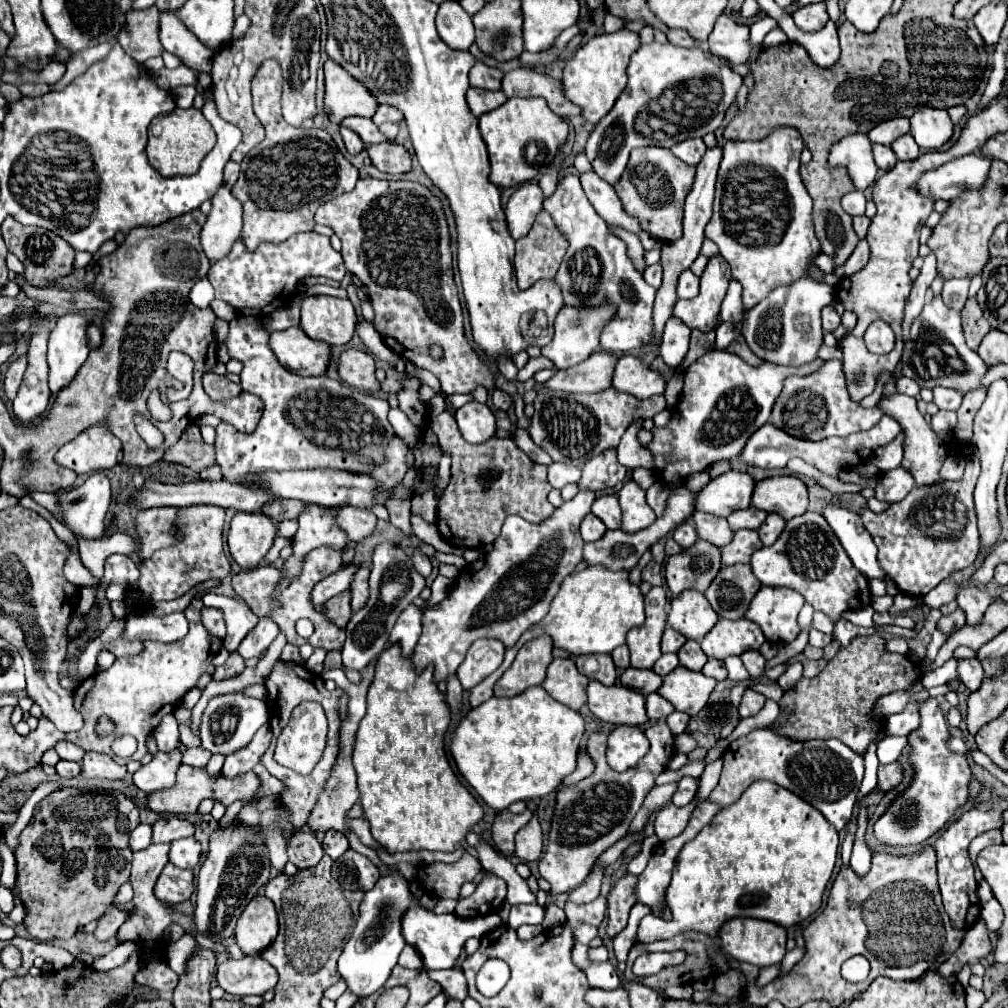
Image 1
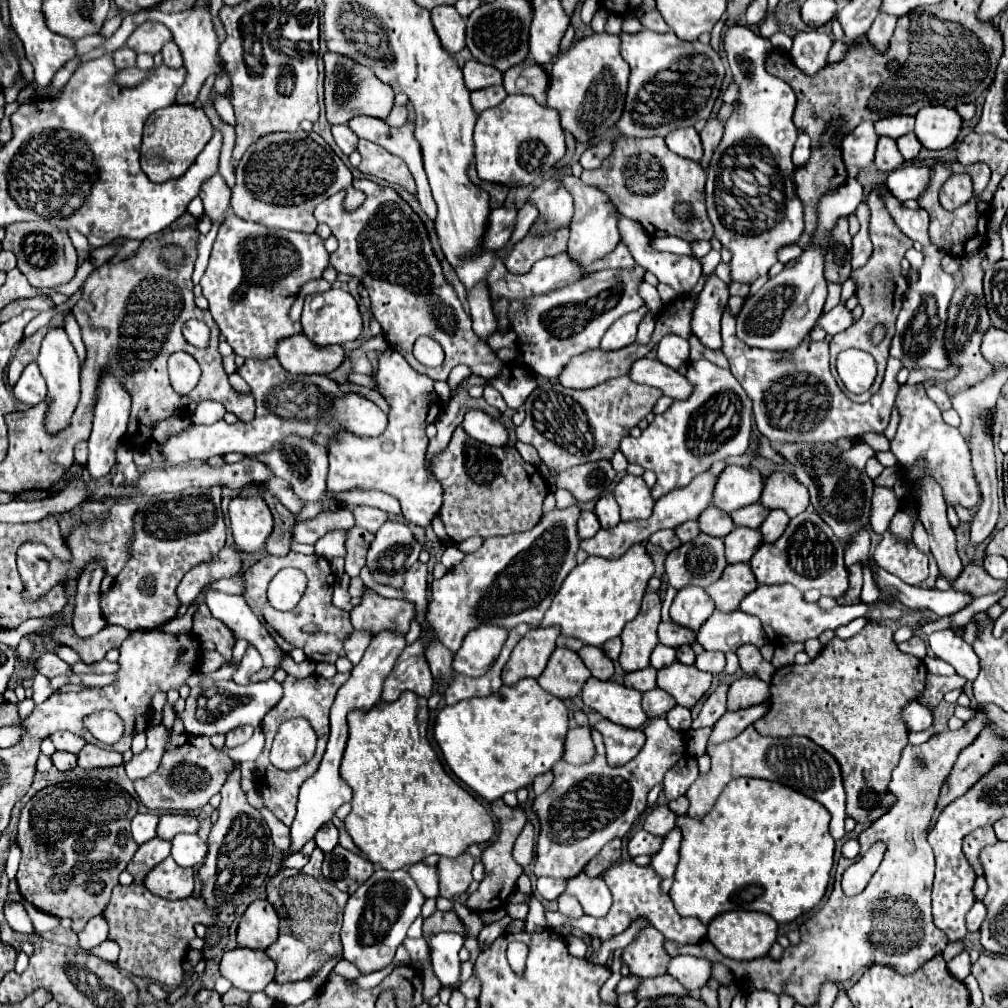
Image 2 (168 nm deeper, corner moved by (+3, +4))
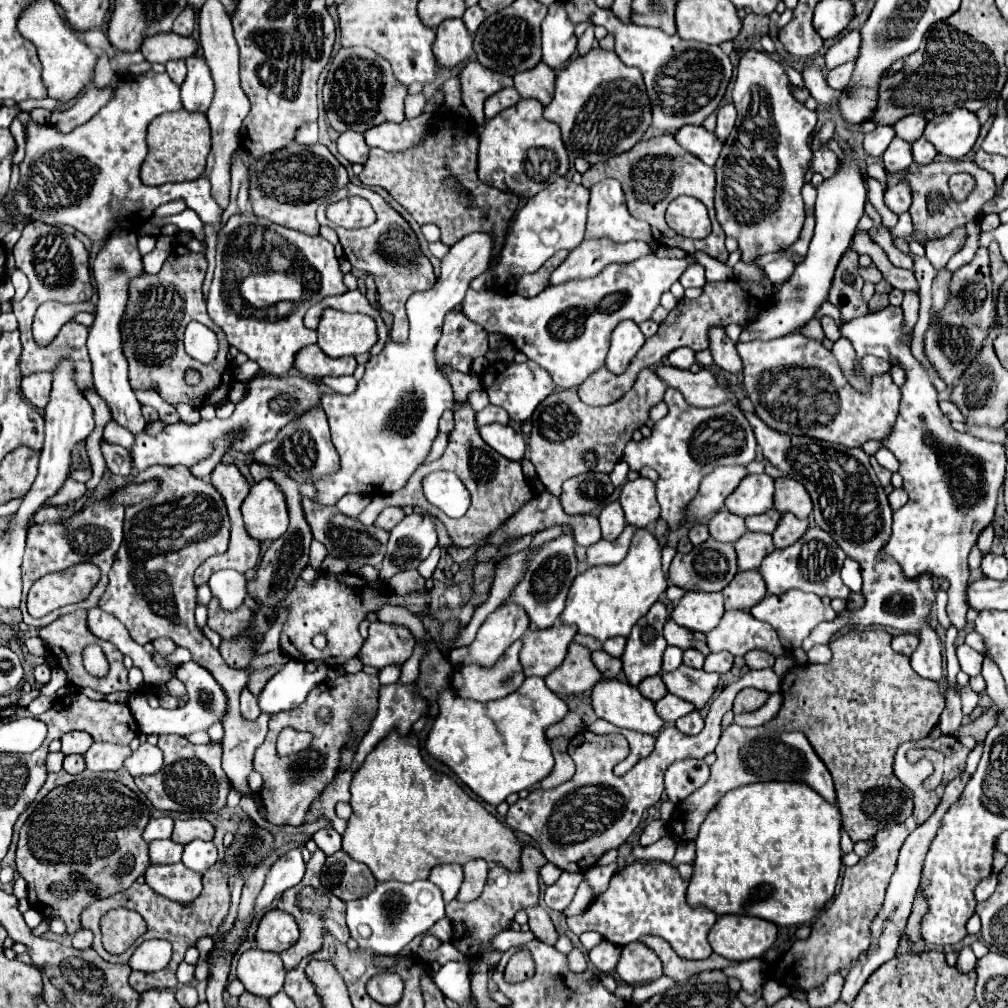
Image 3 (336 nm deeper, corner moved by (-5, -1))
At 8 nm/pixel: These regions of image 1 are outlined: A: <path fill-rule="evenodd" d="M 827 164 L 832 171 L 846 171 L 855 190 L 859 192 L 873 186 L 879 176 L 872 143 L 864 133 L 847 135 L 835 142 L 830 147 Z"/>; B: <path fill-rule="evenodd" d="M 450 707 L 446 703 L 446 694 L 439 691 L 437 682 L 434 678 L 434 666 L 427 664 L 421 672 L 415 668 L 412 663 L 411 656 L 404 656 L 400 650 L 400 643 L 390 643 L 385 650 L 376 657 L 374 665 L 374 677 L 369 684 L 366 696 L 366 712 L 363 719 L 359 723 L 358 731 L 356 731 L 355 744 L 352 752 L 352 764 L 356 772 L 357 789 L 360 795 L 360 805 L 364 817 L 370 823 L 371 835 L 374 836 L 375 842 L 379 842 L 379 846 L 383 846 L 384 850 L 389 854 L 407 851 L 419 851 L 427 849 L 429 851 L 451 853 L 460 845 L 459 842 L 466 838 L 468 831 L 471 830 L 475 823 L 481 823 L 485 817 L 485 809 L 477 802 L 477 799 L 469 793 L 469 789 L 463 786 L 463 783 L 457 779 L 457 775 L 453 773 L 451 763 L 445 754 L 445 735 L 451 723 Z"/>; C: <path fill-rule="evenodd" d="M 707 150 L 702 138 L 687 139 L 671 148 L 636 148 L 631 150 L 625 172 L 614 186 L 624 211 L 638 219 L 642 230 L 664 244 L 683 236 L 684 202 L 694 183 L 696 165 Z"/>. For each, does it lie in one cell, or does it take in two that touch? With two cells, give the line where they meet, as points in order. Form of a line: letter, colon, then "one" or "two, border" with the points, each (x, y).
A: one
B: one
C: two, border (670, 148), (670, 151), (676, 157), (695, 166)

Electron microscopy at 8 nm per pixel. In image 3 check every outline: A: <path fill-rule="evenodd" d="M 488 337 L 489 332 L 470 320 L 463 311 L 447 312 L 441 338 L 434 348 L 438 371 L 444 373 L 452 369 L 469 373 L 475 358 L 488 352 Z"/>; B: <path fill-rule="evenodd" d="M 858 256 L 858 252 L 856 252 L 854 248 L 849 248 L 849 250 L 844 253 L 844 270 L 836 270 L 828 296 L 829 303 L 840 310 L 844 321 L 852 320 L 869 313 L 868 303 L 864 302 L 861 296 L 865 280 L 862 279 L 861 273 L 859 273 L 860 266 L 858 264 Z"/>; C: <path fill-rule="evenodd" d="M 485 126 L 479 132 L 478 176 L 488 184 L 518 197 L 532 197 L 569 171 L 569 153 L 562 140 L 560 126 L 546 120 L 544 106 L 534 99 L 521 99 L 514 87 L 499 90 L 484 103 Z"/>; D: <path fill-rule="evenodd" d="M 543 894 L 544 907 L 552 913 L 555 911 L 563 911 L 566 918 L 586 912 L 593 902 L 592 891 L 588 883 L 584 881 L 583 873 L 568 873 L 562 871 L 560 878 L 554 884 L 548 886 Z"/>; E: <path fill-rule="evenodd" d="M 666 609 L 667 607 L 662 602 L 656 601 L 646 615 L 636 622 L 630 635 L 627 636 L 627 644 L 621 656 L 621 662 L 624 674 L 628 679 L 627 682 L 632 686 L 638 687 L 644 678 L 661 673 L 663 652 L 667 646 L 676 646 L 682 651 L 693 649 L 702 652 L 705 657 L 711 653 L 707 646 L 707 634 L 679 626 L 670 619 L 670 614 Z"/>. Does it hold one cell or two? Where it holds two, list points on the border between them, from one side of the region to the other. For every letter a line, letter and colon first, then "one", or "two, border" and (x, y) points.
A: one
B: one
C: two, border (520, 100), (503, 110), (487, 119)
D: two, border (583, 881), (577, 886), (573, 897), (562, 910)
E: two, border (669, 617), (663, 624), (662, 629), (663, 637), (669, 645)

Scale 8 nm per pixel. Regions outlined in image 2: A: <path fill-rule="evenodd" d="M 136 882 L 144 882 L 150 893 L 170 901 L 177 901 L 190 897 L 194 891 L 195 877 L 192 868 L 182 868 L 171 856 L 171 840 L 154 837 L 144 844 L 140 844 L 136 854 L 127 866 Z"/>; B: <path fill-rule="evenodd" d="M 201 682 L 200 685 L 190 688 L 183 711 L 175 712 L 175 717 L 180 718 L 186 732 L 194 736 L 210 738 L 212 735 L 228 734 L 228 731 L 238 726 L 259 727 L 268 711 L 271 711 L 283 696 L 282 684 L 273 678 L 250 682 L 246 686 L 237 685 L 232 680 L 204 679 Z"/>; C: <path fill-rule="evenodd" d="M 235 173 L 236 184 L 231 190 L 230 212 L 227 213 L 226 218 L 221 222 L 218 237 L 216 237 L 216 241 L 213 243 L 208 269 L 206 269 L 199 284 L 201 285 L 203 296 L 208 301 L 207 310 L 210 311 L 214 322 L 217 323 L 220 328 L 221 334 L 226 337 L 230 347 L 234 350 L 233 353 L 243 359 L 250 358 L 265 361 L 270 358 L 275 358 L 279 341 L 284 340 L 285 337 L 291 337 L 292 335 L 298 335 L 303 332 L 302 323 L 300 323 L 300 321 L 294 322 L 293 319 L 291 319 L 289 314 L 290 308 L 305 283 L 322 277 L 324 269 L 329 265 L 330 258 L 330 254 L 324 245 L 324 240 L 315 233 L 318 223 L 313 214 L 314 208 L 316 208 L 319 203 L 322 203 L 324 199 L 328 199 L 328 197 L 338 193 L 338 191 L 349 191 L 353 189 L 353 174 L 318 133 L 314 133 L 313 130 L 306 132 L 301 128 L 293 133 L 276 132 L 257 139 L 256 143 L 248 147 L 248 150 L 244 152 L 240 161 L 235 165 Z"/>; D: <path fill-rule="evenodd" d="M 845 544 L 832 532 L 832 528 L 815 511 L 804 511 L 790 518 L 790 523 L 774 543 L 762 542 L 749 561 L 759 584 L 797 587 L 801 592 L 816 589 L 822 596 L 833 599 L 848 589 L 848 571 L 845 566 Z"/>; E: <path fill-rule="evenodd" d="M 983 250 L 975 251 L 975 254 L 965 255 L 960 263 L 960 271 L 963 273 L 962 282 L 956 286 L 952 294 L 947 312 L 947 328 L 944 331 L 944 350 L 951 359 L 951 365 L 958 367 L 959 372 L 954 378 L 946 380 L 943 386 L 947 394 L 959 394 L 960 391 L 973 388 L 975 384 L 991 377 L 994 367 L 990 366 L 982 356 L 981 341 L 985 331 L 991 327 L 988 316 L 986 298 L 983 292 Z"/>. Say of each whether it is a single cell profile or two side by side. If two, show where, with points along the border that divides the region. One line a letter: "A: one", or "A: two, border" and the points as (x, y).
A: two, border (170, 856), (168, 855), (158, 862), (145, 875), (144, 881)
B: one
C: two, border (230, 211), (232, 210), (241, 218), (261, 222), (269, 227), (314, 233)
D: one
E: one

